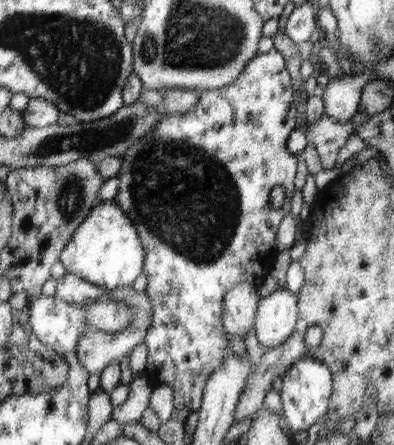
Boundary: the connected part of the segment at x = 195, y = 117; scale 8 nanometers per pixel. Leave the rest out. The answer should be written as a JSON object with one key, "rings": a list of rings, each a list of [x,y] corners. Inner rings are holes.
{"rings":[[[272,49],[268,53],[258,53],[245,67],[245,71],[237,77],[236,81],[225,88],[198,90],[200,100],[198,106],[184,114],[166,114],[156,122],[156,126],[138,138],[135,143],[122,156],[122,167],[119,170],[120,184],[118,194],[114,201],[133,219],[134,225],[144,243],[146,253],[144,275],[148,277],[148,286],[144,291],[152,301],[152,322],[146,330],[144,343],[148,347],[148,363],[146,370],[149,371],[151,380],[161,385],[170,386],[173,394],[173,403],[176,408],[188,409],[190,412],[198,412],[201,402],[204,400],[204,390],[209,377],[213,376],[218,368],[225,362],[229,354],[228,341],[224,325],[225,297],[230,290],[238,287],[240,283],[252,282],[260,285],[268,269],[271,269],[273,258],[276,257],[276,229],[282,222],[282,218],[290,213],[286,205],[274,209],[270,203],[270,190],[278,184],[286,188],[286,200],[290,200],[290,193],[294,195],[294,177],[298,169],[298,159],[286,149],[288,135],[296,129],[296,107],[294,107],[294,92],[292,91],[292,79],[286,69],[286,59],[280,51]]]}

